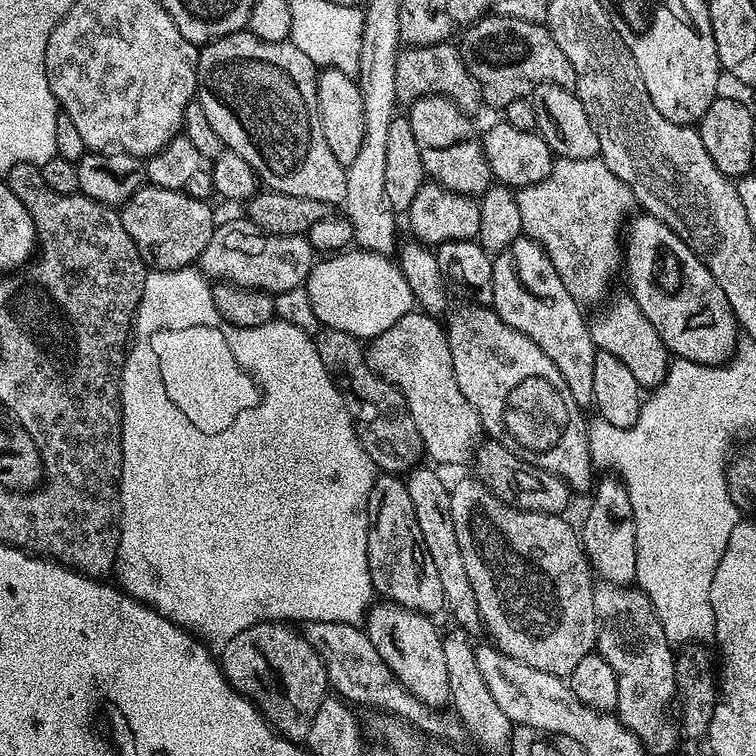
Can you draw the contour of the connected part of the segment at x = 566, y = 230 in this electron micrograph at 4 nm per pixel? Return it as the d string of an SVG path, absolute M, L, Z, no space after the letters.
M560 158L553 163L550 174L546 174L542 182L519 189L516 201L518 211L522 213L523 235L542 246L550 262L554 262L554 270L558 270L562 286L570 290L577 304L599 305L609 295L608 283L611 282L612 275L622 268L622 229L629 219L628 211L634 208L632 192L626 182L622 182L618 174L614 174L614 170L604 164L603 159Z

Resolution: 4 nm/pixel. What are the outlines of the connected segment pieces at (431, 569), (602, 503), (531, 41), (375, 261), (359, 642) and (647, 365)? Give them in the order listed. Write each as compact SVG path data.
M377 475L370 490L366 554L373 589L379 595L381 592L385 601L425 614L436 614L439 608L441 611L445 607L434 558L430 558L430 550L426 550L418 527L418 514L414 514L414 502L410 502L410 490L399 475Z
M609 474L595 481L591 496L592 505L584 516L584 529L581 527L578 532L580 543L584 545L584 555L601 581L631 585L636 579L636 527L630 494L623 480Z
M488 14L459 37L458 47L464 65L478 82L484 95L484 103L489 109L492 107L503 110L510 102L531 97L540 84L553 83L563 88L575 89L574 66L570 58L566 58L566 54L558 50L554 38L543 23L535 24L522 18Z
M345 250L339 254L329 255L321 259L324 260L321 264L320 261L313 263L312 273L308 275L306 281L308 302L320 326L334 330L346 330L350 335L368 342L373 336L390 330L390 326L394 326L398 318L413 311L414 301L410 285L407 284L399 263L393 262L387 256L379 256L377 252L352 251Z
M307 622L303 625L302 634L314 650L322 658L326 666L326 674L331 691L337 697L351 702L353 705L366 704L382 708L383 713L391 714L423 732L427 737L437 736L437 741L447 742L449 745L459 745L460 739L465 739L466 731L463 724L455 715L445 714L443 711L426 706L394 678L390 666L382 662L382 654L374 650L374 642L370 642L367 631L363 627L347 624L346 622Z
M624 294L617 300L609 299L608 308L601 307L596 317L591 317L588 329L592 335L592 341L596 344L599 351L606 354L614 354L614 358L620 359L638 378L641 389L651 390L659 386L666 378L670 363L670 353L668 348L658 338L658 330L650 326L650 318L642 314L642 310L632 299L631 295Z

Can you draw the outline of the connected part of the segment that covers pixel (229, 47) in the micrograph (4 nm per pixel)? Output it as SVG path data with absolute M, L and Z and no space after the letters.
M250 31L235 32L199 49L196 95L210 126L222 138L227 151L238 154L256 172L265 189L282 194L318 198L329 206L343 205L346 198L346 168L334 158L322 134L316 93L317 65L290 42L262 42Z

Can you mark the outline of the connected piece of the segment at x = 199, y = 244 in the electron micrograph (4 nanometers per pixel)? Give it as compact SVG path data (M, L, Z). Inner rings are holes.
M145 183L124 203L119 214L126 234L134 238L134 246L138 246L145 265L157 272L169 272L195 265L202 250L206 250L206 242L210 242L218 223L217 217L212 217L210 205L208 200L190 198L185 192Z

